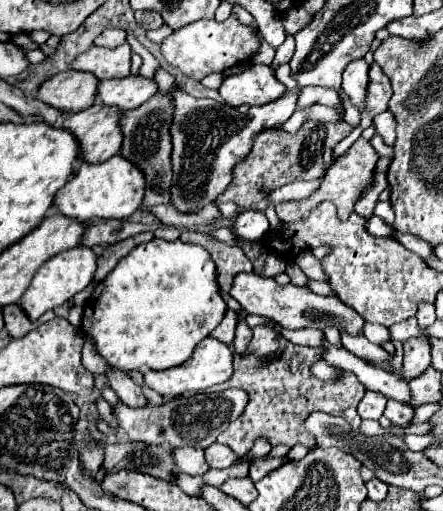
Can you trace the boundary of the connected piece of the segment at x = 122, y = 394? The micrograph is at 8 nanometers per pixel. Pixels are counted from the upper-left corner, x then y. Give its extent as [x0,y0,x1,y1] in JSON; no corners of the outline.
[106,368,148,408]

